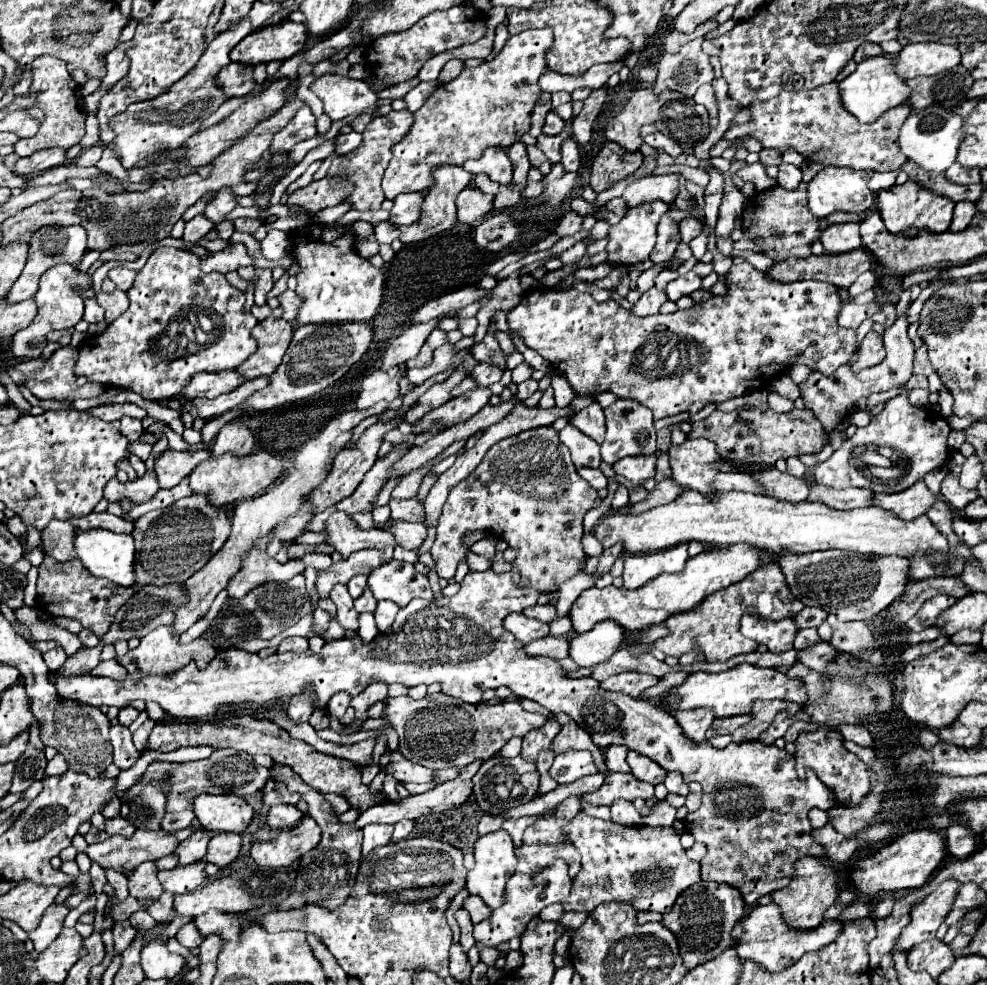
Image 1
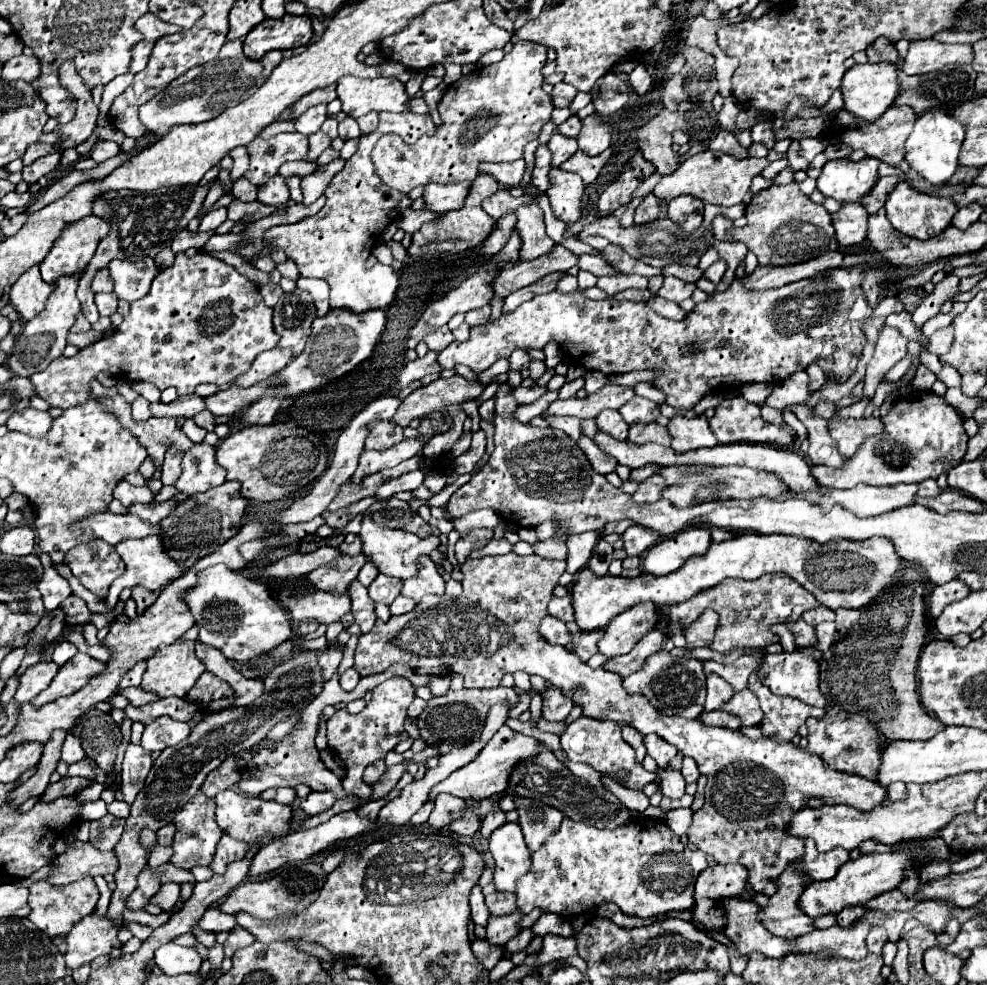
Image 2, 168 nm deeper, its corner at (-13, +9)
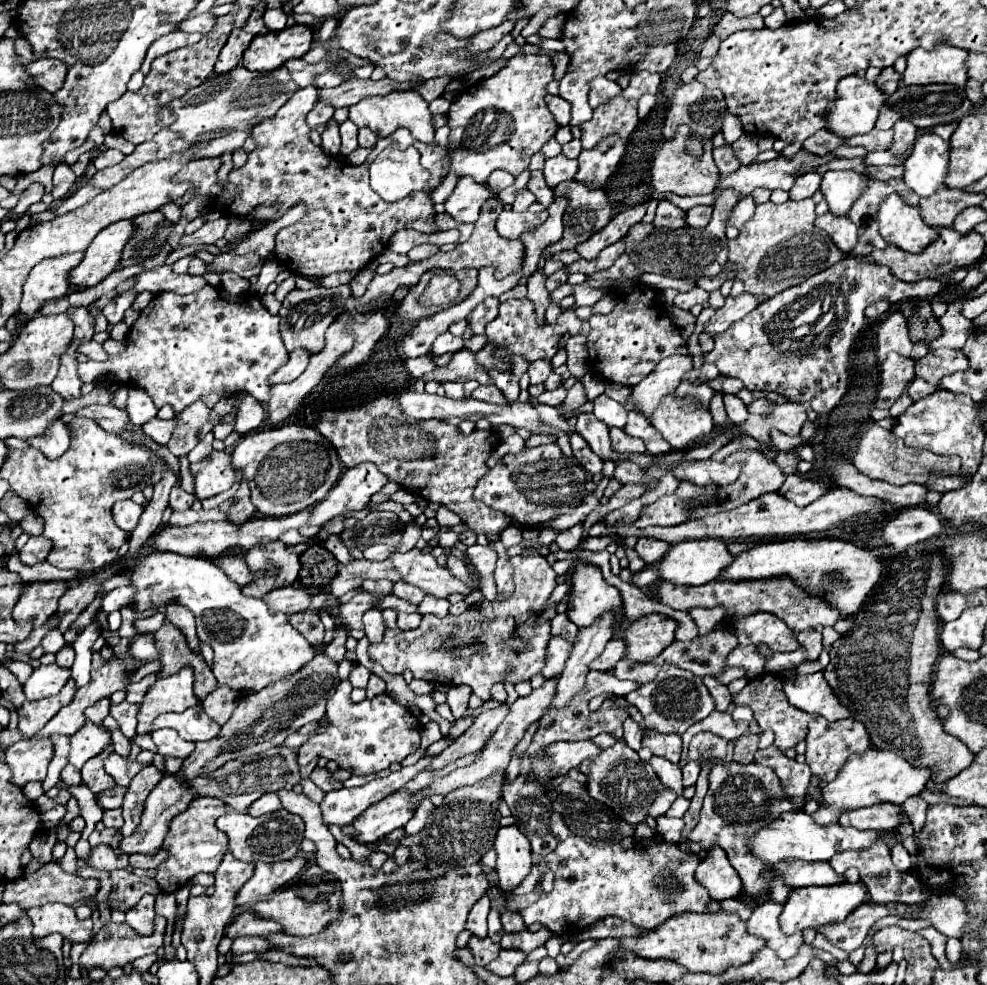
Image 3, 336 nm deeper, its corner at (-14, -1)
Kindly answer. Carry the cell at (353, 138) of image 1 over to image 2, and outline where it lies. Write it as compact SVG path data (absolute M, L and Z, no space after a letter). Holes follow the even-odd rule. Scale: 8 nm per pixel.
M345 117L343 121L339 121L339 137L341 137L343 141L353 139L353 137L359 137L359 135L361 135L361 131L359 131L359 125L357 125L355 119Z

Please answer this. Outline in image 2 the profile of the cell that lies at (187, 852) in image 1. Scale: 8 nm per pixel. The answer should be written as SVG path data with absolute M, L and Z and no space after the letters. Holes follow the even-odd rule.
M199 791L197 797L193 797L193 801L189 801L189 805L181 809L181 813L177 813L177 817L173 819L173 825L177 831L171 845L173 857L169 861L181 869L193 869L195 865L209 865L213 861L215 847L223 835L221 827L215 821L215 801L211 797L205 797Z

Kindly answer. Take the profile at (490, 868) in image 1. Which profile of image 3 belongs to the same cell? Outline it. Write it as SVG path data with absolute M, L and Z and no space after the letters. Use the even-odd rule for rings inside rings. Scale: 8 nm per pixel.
M514 825L500 827L494 839L494 849L498 853L498 885L504 893L510 893L532 869L530 841Z

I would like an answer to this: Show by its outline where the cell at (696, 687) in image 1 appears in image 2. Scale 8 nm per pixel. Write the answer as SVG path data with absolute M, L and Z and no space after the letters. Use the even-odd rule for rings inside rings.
M801 651L767 655L757 673L775 695L795 697L807 705L827 707L827 699L819 689L819 663Z

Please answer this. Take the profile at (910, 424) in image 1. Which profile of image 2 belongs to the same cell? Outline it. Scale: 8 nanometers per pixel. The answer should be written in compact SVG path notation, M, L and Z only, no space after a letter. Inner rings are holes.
M911 391L903 395L883 417L885 433L867 439L841 469L811 465L813 477L825 487L851 489L853 485L895 485L937 479L959 465L967 453L969 437L963 429L963 415L933 391Z

